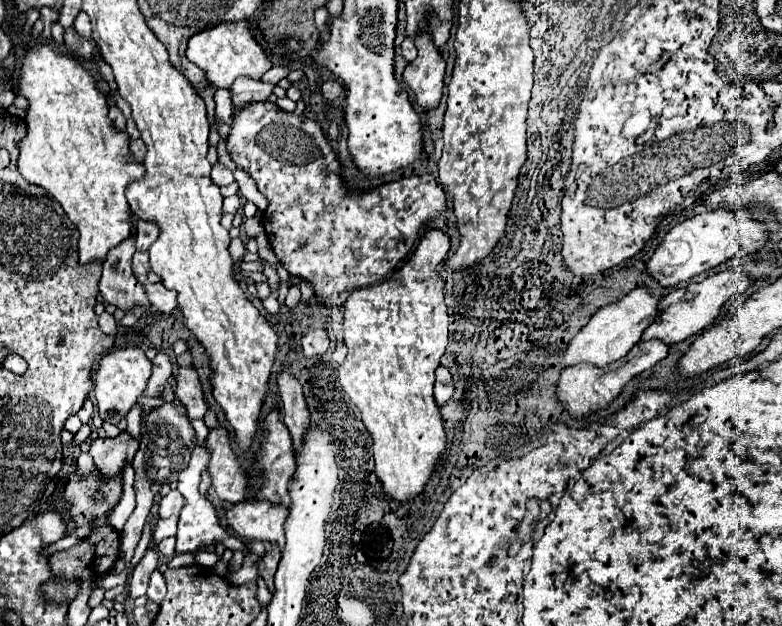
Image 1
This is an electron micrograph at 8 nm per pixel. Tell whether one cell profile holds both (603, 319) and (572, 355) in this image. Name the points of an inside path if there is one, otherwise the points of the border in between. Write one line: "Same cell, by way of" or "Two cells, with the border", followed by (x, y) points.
Same cell, by way of (586, 336)

